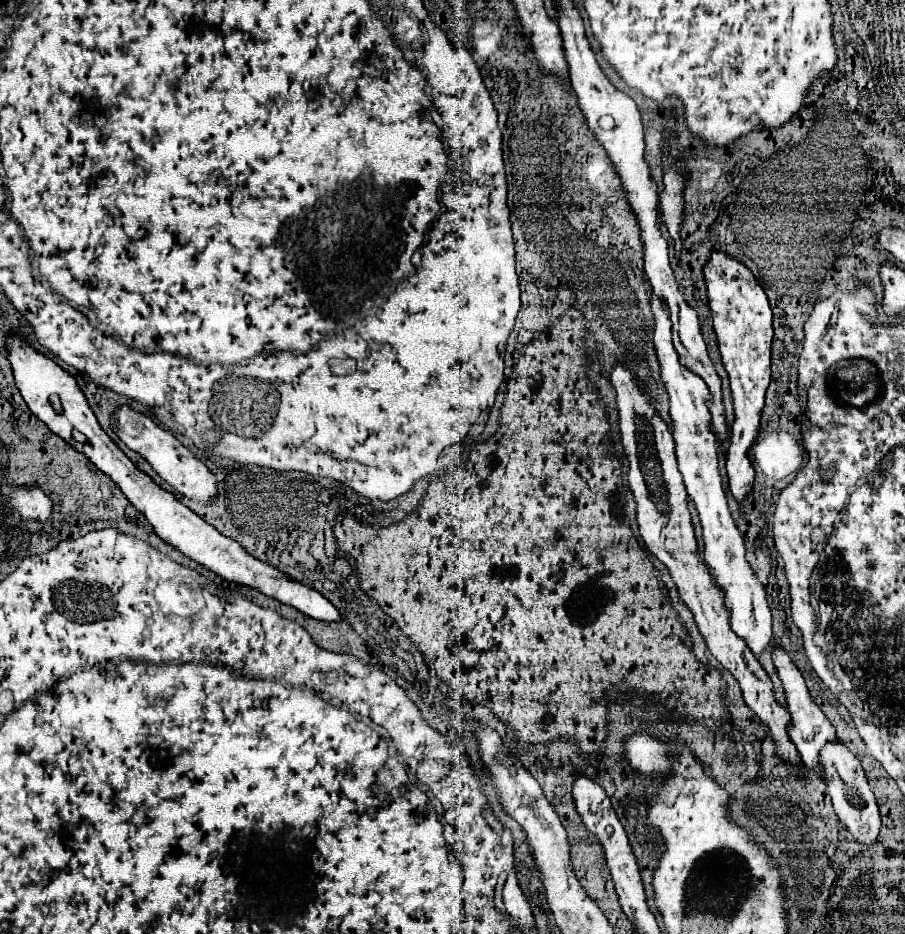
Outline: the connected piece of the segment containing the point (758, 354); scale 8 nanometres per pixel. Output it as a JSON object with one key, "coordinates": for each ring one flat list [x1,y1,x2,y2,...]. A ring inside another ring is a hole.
{"coordinates":[[713,249,707,265,703,267,703,275,707,283,713,329,717,335,717,345,719,345,723,367,731,381,733,409,735,409,735,421,731,425,731,445,727,449,729,489,737,501,743,501,747,493,751,491,753,477,755,477,755,469,751,465,747,451,757,437,759,417,765,403,765,391,771,383,771,371,769,371,771,339,773,339,771,307,755,275,731,255,725,255]]}

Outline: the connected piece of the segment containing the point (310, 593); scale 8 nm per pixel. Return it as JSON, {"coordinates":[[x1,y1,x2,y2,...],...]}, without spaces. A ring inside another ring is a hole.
{"coordinates":[[15,333,7,335,5,347,7,347,7,359,11,363,17,389,21,391,31,413,37,419,41,419,55,435,59,435,71,447,75,447,77,451,87,455,99,471,109,475,115,481,115,485,127,495,127,499,149,519,149,523,155,527,155,533,163,541,177,547,183,555,205,565,207,569,221,575,223,579,257,589,259,593,265,593,267,597,273,597,289,607,295,607,297,611,301,611,303,615,307,615,311,619,329,621,329,623,343,621,341,611,327,597,323,597,317,589,303,585,301,581,293,581,279,569,245,553,237,541,221,535,215,527,211,527,199,515,195,515,189,507,185,507,173,493,161,489,149,475,139,471,125,457,125,453,109,439,109,435,101,429,101,425,97,423,97,419,95,419,91,407,87,405,87,399,81,393,75,379,67,371,63,371,53,359,39,353,33,345,29,345,25,339,21,339]]}

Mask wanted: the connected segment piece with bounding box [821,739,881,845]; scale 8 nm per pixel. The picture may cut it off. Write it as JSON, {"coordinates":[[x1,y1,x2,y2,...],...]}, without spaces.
{"coordinates":[[837,739,835,743,827,743,821,749,821,767,825,767,827,795,833,801,833,809,839,821,849,829,849,833,853,833,853,837,859,843,865,843,865,845,875,843,881,829,881,817,879,817,877,801,873,797,873,791,867,783,867,777,863,773,859,759]]}

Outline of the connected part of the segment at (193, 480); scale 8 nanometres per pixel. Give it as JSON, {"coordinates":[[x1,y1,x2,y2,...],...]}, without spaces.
{"coordinates":[[121,405,117,409,119,415,119,425,113,425,115,435,135,453,139,453,157,473,163,481,167,481,177,493,197,499,201,503,211,503,217,495,217,481,215,475,179,441,175,439,169,431,161,429,157,423,153,423,151,417,131,409,129,405]]}

